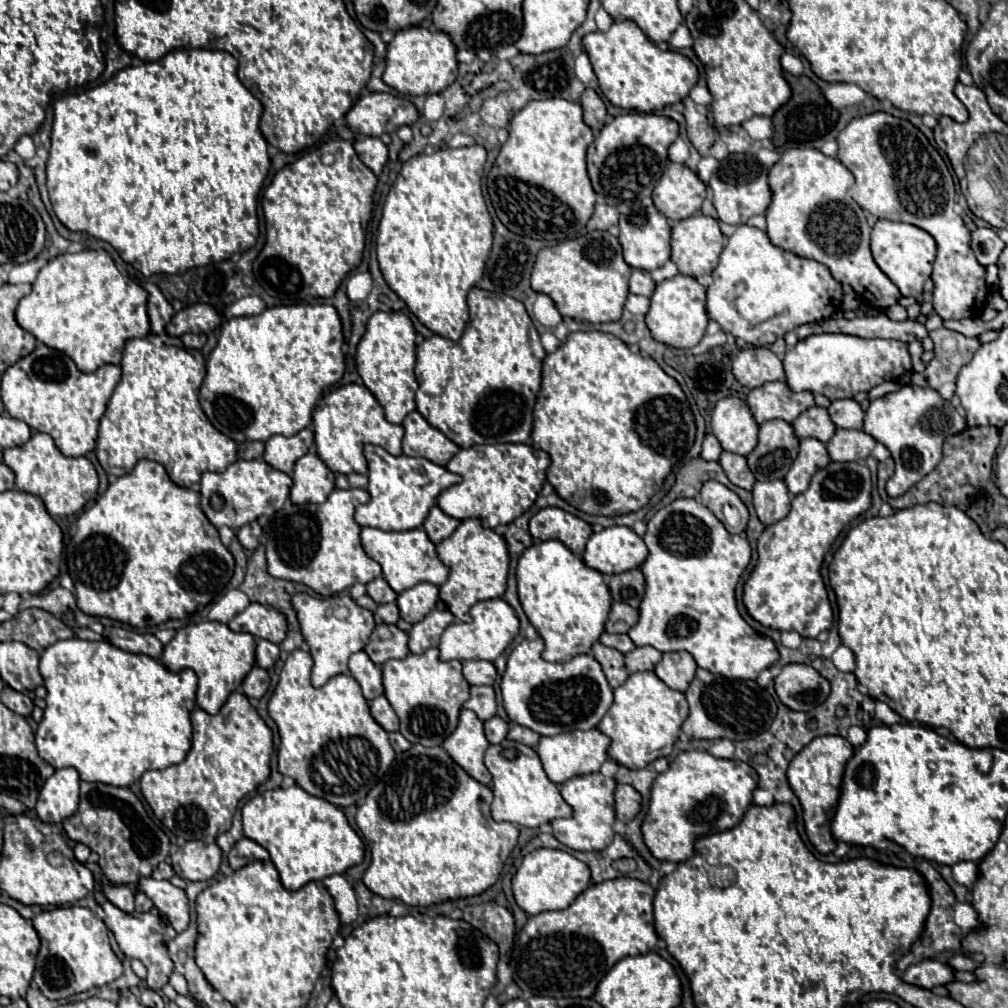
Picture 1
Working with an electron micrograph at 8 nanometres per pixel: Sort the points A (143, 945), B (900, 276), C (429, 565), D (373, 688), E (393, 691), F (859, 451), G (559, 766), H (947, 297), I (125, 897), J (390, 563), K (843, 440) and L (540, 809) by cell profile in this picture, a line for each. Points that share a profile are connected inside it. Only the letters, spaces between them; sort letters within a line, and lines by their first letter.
A
B
C J
D
E
F K
G
H
I
L

